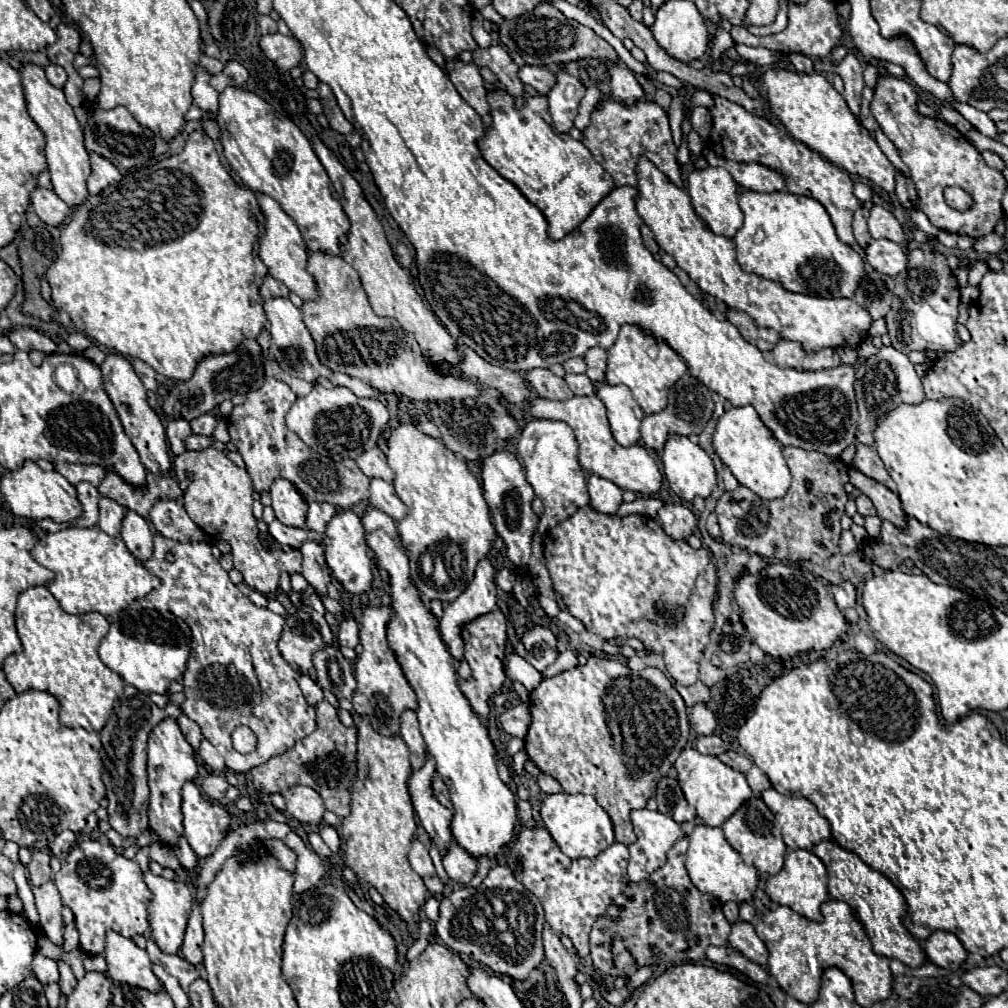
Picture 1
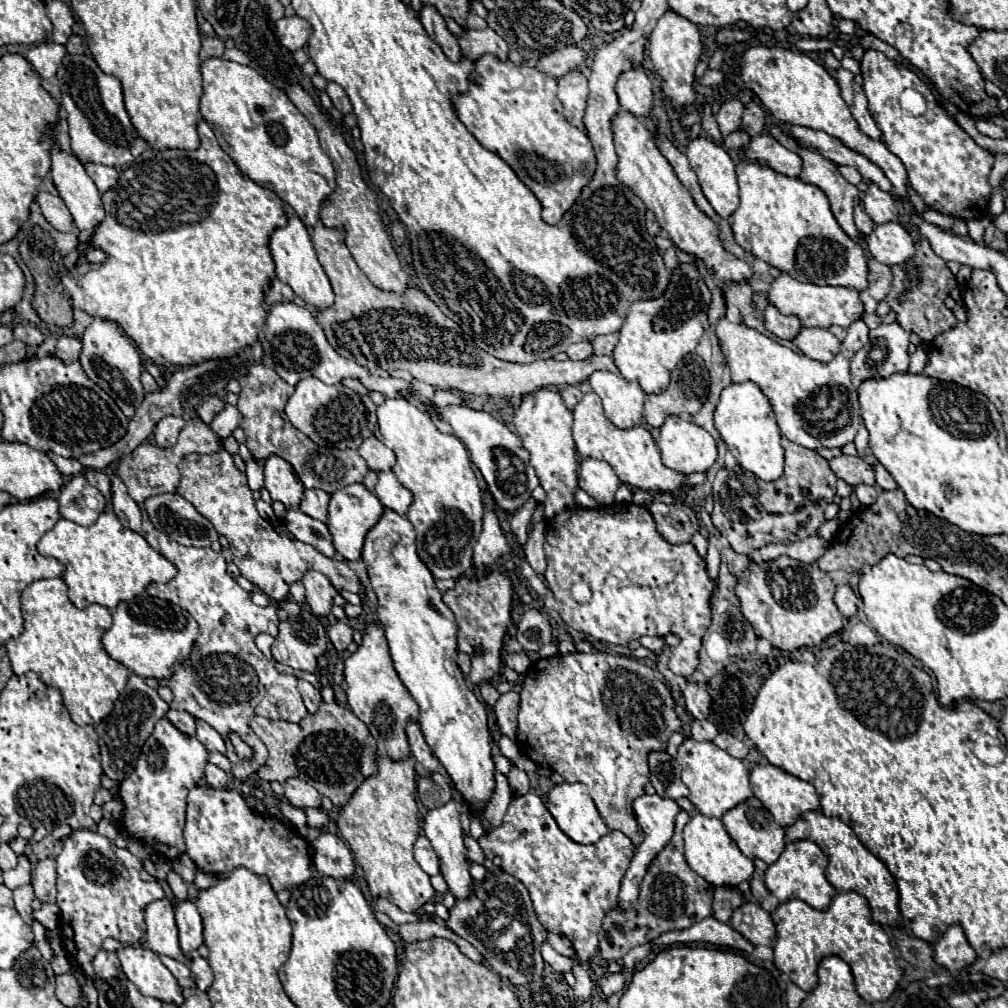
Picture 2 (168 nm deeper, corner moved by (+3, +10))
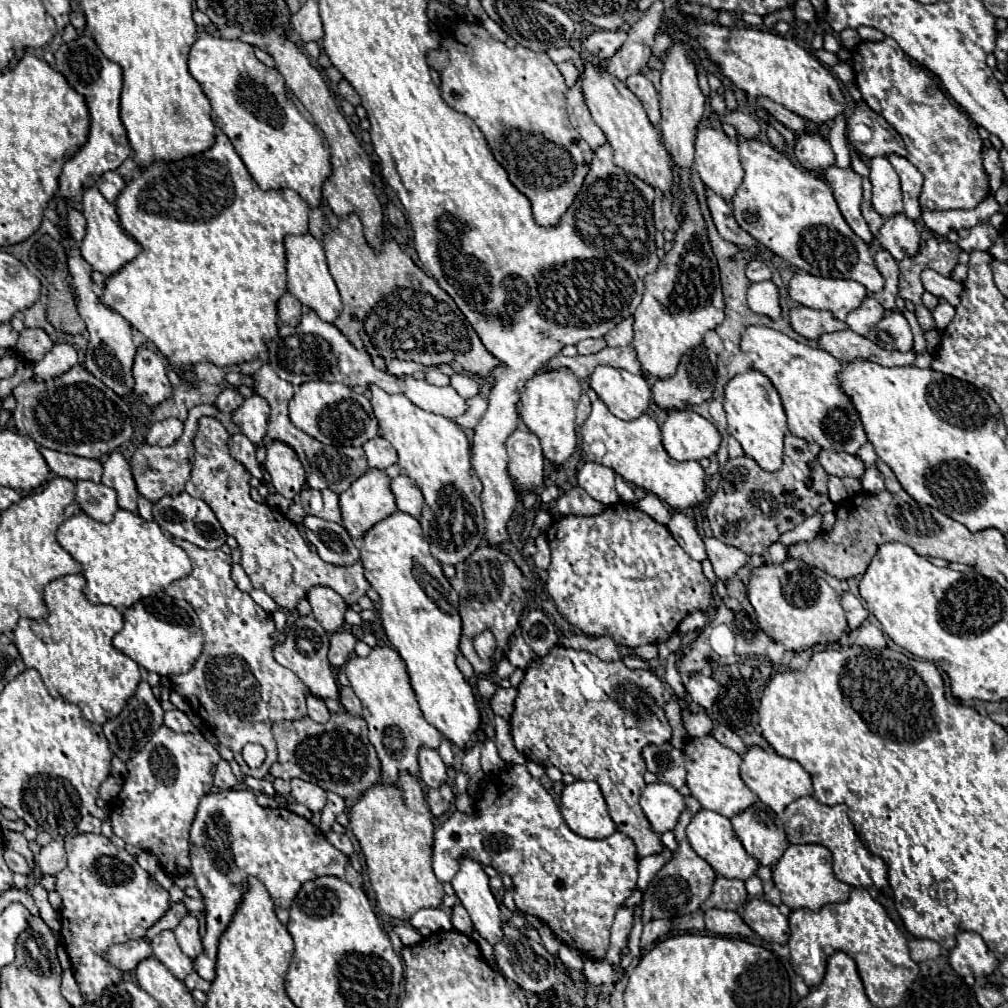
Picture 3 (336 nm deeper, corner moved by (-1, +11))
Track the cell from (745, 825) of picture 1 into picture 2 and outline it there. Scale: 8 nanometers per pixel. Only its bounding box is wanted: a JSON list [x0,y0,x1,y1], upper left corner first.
[721,796,785,864]

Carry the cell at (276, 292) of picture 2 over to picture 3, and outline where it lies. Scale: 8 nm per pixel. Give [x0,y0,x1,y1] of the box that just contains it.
[279,293,303,325]

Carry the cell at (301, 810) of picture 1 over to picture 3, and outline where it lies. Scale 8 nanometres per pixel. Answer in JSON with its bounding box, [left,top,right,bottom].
[291,779,327,813]

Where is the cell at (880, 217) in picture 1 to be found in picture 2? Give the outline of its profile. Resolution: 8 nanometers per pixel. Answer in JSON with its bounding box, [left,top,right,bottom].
[863,184,899,226]

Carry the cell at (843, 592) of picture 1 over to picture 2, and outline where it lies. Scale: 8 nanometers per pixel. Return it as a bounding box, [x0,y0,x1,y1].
[835,584,857,616]

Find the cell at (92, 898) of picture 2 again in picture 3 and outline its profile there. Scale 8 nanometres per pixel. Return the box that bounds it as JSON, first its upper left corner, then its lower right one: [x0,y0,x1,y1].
[57,833,169,1005]

